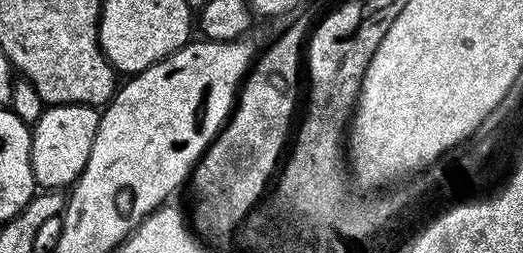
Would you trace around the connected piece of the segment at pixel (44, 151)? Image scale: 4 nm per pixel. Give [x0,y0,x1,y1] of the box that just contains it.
[30,106,99,191]

